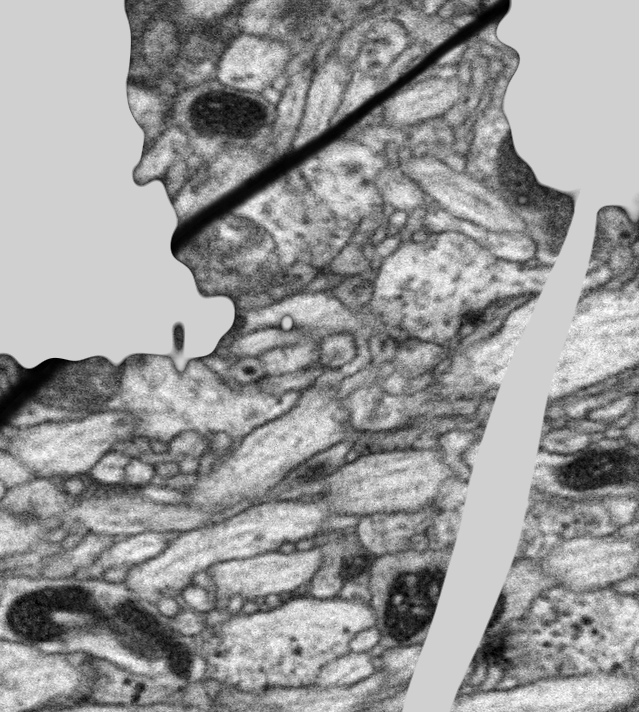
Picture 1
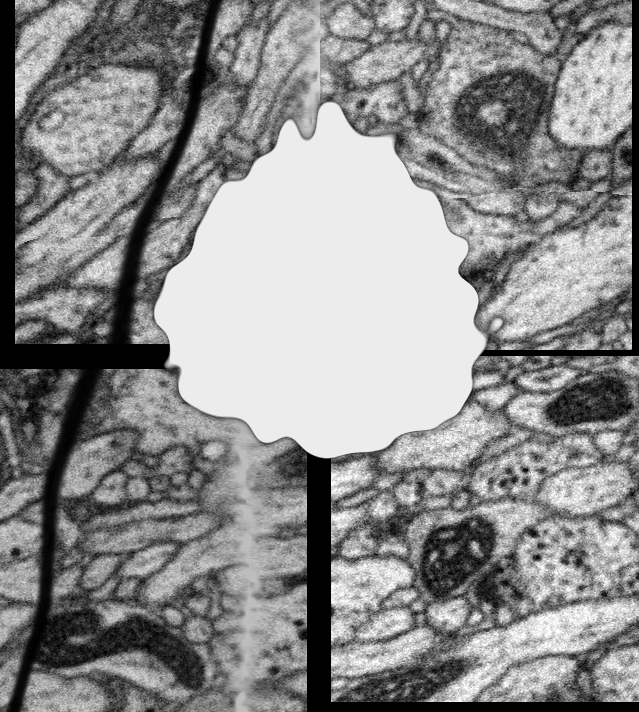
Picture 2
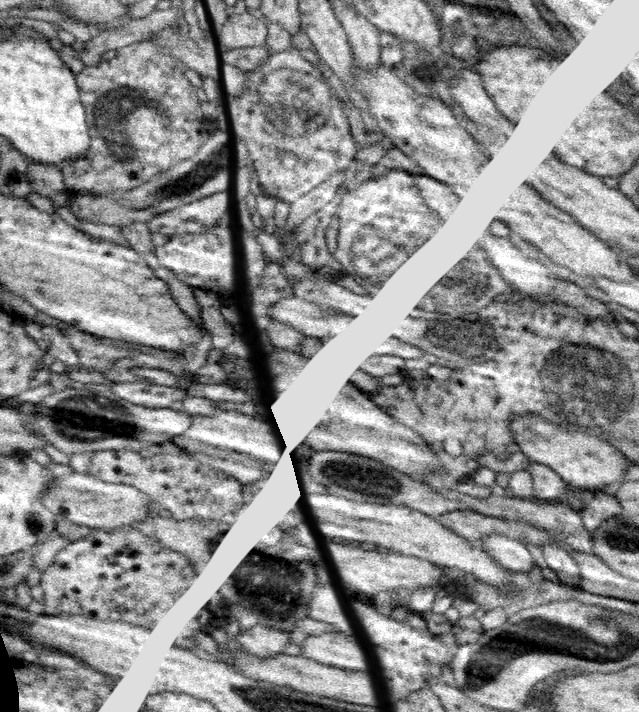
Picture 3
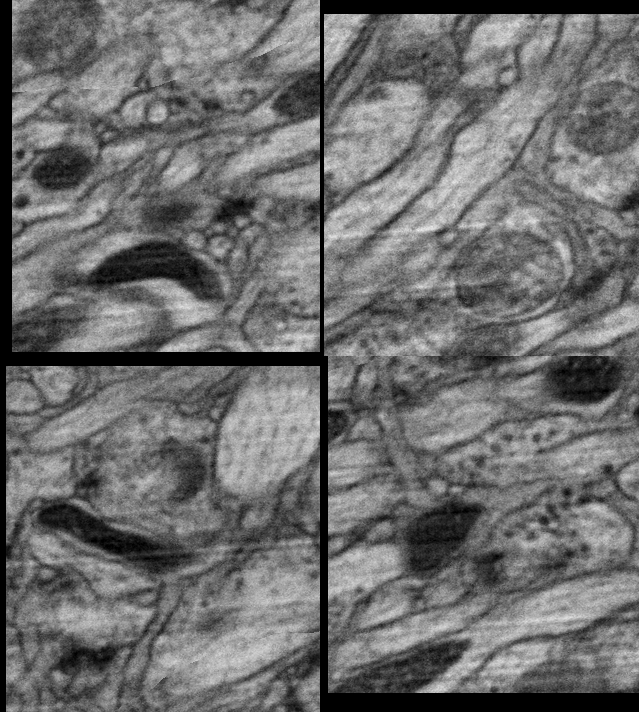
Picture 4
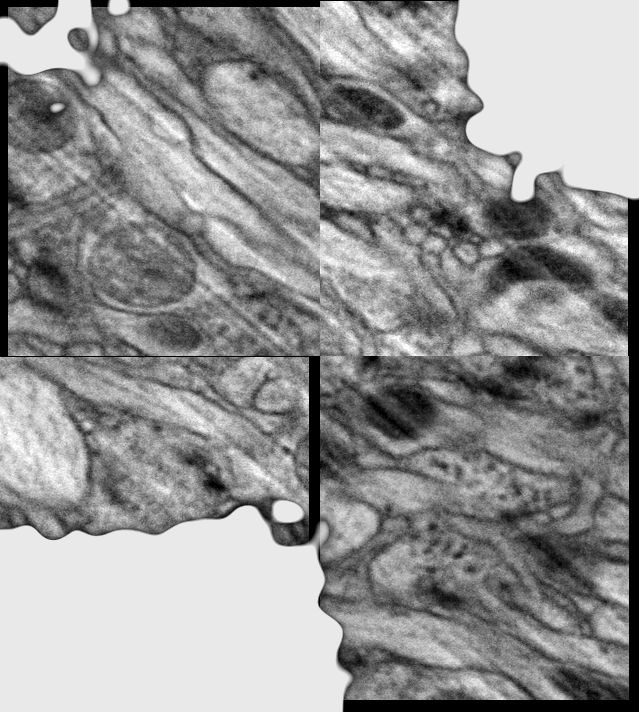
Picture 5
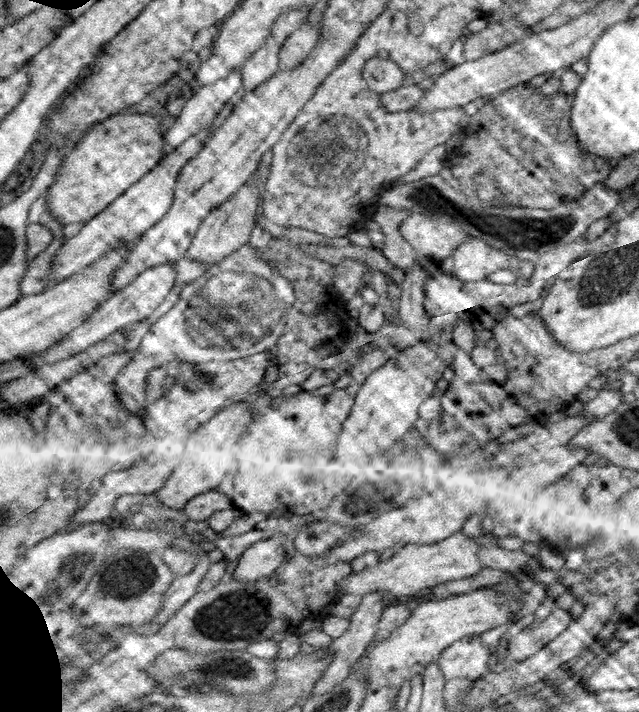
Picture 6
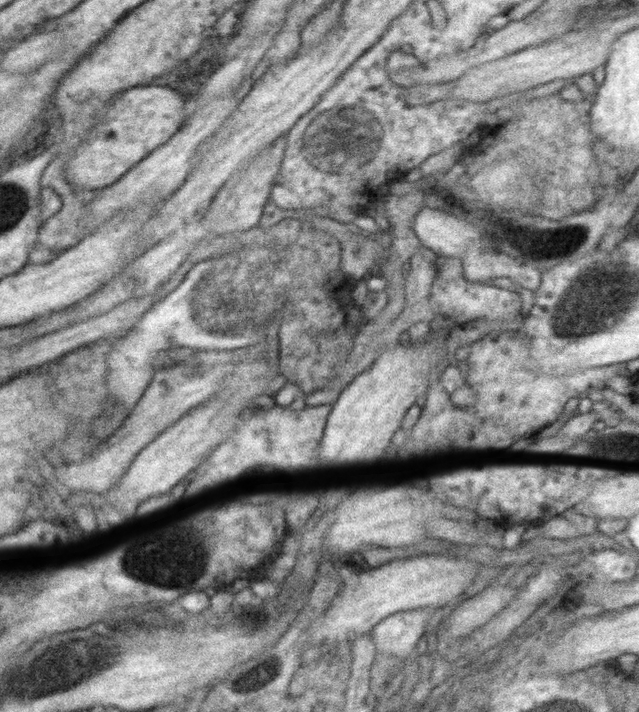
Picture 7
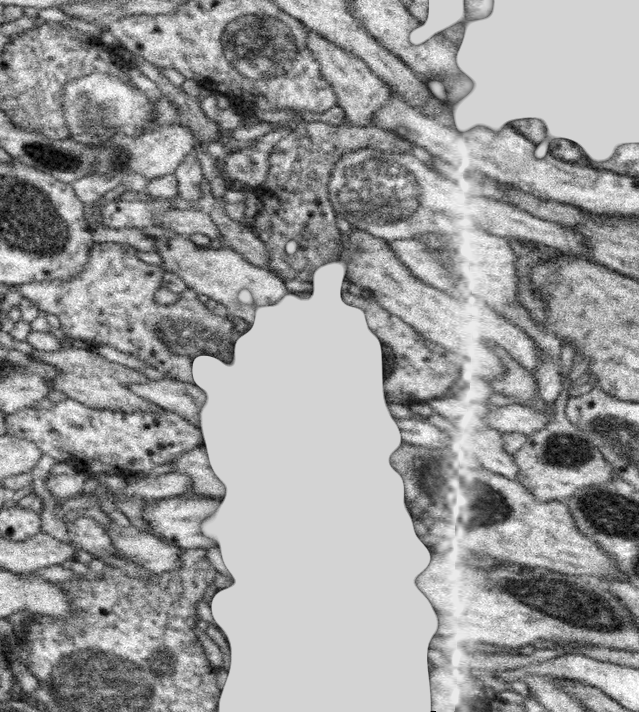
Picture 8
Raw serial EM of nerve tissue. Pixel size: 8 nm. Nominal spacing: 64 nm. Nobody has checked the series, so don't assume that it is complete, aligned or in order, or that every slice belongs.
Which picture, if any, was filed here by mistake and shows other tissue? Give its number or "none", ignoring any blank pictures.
none

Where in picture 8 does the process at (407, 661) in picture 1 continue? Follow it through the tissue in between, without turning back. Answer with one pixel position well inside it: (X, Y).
(146, 552)

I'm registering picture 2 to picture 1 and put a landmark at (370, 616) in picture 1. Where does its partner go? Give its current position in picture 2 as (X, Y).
(405, 573)

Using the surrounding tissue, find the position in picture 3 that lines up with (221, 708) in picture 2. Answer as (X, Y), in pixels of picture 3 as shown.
(449, 711)

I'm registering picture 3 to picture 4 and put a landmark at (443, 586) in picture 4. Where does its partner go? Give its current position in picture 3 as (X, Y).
(258, 630)

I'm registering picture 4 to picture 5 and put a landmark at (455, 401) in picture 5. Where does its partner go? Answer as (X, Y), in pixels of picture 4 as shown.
(534, 367)

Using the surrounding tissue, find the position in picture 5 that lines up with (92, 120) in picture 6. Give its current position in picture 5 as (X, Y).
(266, 63)

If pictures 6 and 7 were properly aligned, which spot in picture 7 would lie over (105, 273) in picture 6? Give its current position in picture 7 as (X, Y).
(112, 246)

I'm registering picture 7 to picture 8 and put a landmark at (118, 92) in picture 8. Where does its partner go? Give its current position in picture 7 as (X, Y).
(486, 175)

